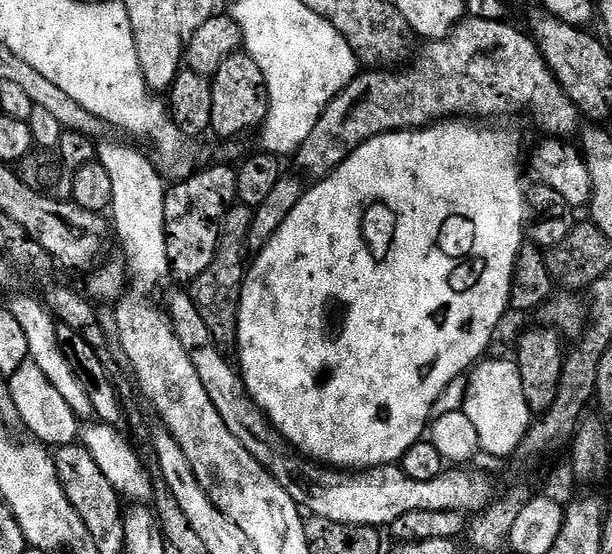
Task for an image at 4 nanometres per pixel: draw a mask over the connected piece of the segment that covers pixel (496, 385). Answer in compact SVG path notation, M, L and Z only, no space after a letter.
M484 359L471 370L468 394L464 397L462 409L476 425L481 450L496 457L511 458L512 452L522 443L529 425L534 420L534 406L524 390L520 366L515 360L488 361Z

